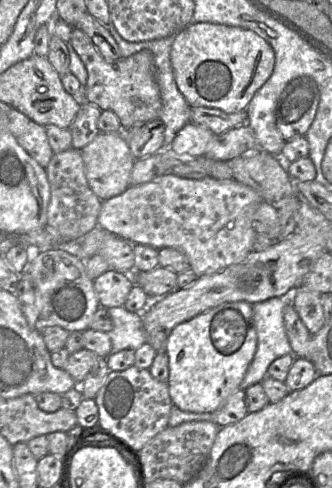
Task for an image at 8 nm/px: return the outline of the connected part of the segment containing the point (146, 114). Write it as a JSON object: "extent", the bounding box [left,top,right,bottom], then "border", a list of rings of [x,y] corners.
{"extent":[69,28,162,130],"border":[[[72,28],[69,42],[87,70],[87,82],[83,87],[85,101],[96,105],[101,111],[109,110],[115,113],[122,130],[139,127],[159,118],[162,102],[156,81],[155,60],[151,51],[142,50],[129,57],[120,57],[114,62],[107,62],[90,37],[81,29]]]}

